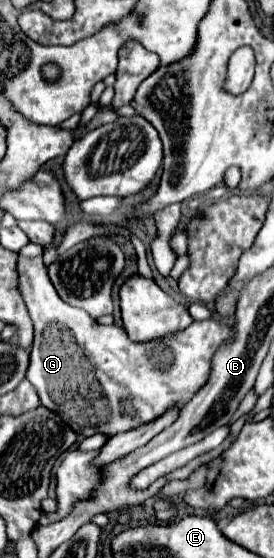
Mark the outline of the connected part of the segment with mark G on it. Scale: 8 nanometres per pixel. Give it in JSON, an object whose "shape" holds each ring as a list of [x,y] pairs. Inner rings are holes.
{"shape":[[[18,258],[18,274],[20,274],[20,292],[28,306],[28,312],[34,322],[34,344],[30,352],[30,366],[26,372],[28,382],[38,390],[40,402],[56,412],[70,428],[74,428],[80,436],[92,434],[108,434],[114,436],[118,432],[126,432],[130,428],[142,426],[158,416],[162,416],[170,406],[184,406],[194,392],[208,380],[210,358],[216,348],[232,336],[232,328],[220,320],[202,320],[192,322],[178,336],[170,336],[168,340],[152,340],[146,344],[130,342],[128,334],[118,326],[102,326],[92,316],[88,316],[80,308],[68,306],[56,294],[50,278],[46,276],[46,268],[42,258]]]}

